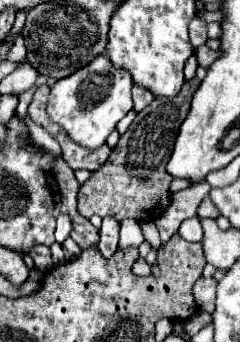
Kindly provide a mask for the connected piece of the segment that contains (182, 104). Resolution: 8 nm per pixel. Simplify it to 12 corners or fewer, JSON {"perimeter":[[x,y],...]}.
{"perimeter":[[199,79],[157,97],[79,189],[79,213],[155,221]]}

